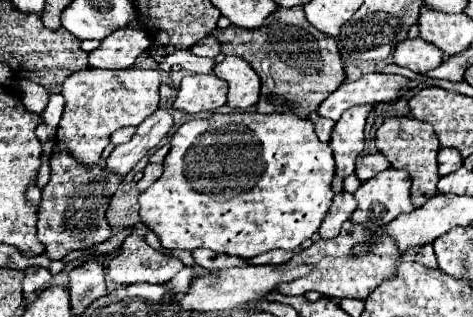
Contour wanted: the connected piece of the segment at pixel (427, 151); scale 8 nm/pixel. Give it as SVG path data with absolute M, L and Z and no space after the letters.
M406 116L384 118L384 122L376 130L376 148L388 158L388 162L392 164L392 168L406 170L410 174L410 180L412 180L410 198L412 198L412 204L416 208L424 206L428 198L432 198L434 194L438 194L436 182L438 182L440 174L438 174L436 154L440 150L440 144L438 144L438 138L434 134L432 124L420 122L416 118L406 118Z

